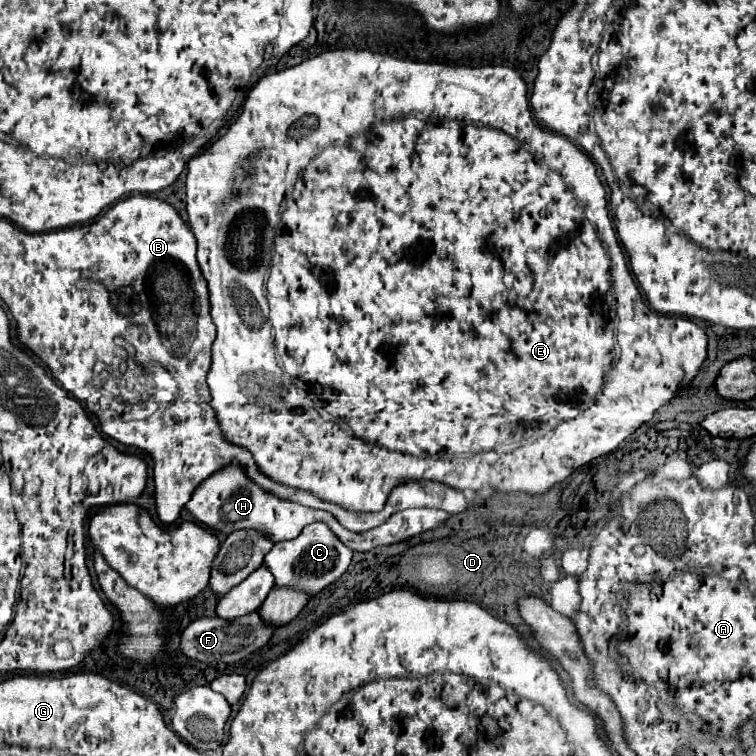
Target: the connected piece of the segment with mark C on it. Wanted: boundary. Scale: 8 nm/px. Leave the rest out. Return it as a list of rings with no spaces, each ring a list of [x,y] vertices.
[[[313,523],[305,527],[305,531],[301,531],[297,539],[275,543],[273,549],[265,555],[263,565],[273,573],[275,587],[289,587],[307,595],[315,595],[347,571],[351,557],[353,557],[353,551],[349,551],[333,535],[333,531],[325,527],[325,523]]]

